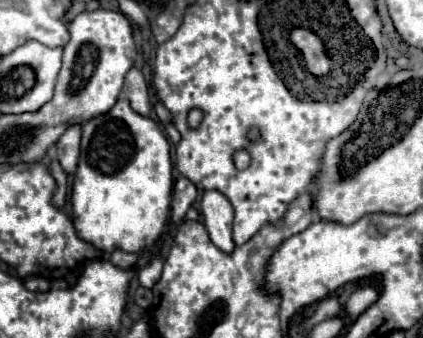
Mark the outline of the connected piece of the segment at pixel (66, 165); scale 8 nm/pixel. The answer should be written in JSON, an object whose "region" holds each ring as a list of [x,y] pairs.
{"region":[[[69,126],[65,134],[57,142],[57,158],[67,174],[75,172],[79,160],[79,142],[81,142],[81,126]]]}

